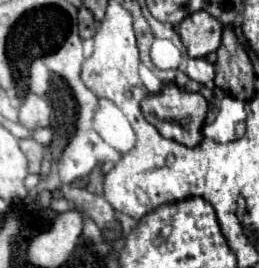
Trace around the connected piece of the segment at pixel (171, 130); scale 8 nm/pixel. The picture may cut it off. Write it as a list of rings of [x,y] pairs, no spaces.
[[[168,84],[168,86],[164,86],[164,90],[160,94],[154,94],[154,96],[148,94],[142,102],[142,110],[144,110],[144,116],[148,118],[148,122],[152,122],[164,138],[176,140],[188,148],[194,148],[202,142],[202,126],[204,126],[206,112],[208,112],[208,104],[202,94],[186,92],[174,84]]]

